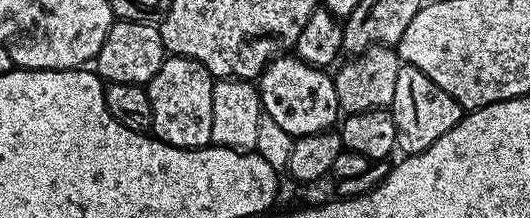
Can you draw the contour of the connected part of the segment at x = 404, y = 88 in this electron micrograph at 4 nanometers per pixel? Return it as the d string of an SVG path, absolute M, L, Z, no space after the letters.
M401 64L398 71L390 112L394 119L396 149L404 155L421 153L434 143L438 143L438 139L442 139L446 131L450 131L458 124L462 116L458 102L450 95L446 95L446 91L442 91L442 87L438 87L438 83L430 79L430 75L422 75L418 67L405 64Z

